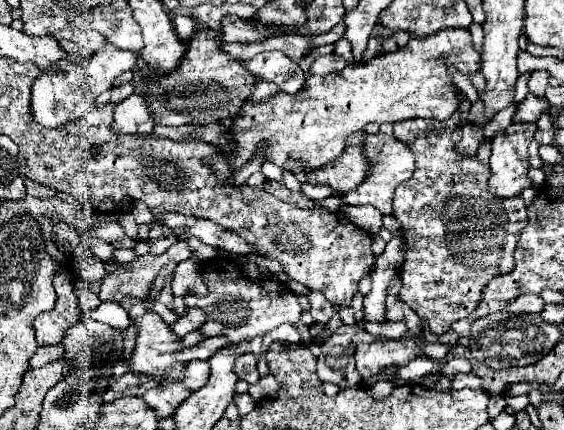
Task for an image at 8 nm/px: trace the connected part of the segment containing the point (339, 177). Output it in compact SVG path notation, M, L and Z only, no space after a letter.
M366 131L350 135L344 155L336 161L326 163L318 171L306 171L306 181L312 185L330 185L336 193L346 193L358 187L370 173L370 161L364 157L362 141Z

